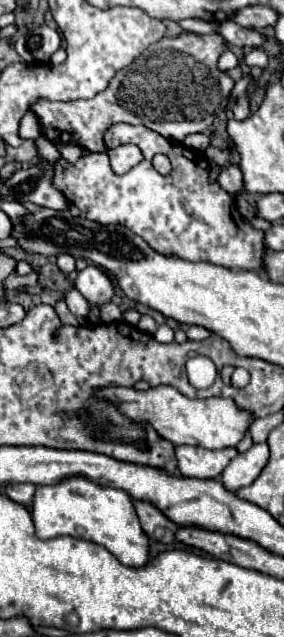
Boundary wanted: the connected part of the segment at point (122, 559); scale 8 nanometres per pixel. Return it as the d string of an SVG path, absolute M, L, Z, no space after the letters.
M69 477L55 485L39 485L31 515L39 539L69 535L93 541L111 551L117 561L127 567L141 567L149 561L149 537L141 529L131 497L121 489L101 487L85 477Z

